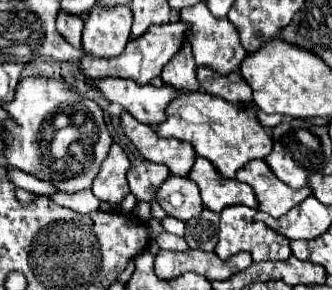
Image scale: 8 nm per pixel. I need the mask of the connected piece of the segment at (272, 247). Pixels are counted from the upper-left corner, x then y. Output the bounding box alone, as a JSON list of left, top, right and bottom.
[215,205,291,261]

